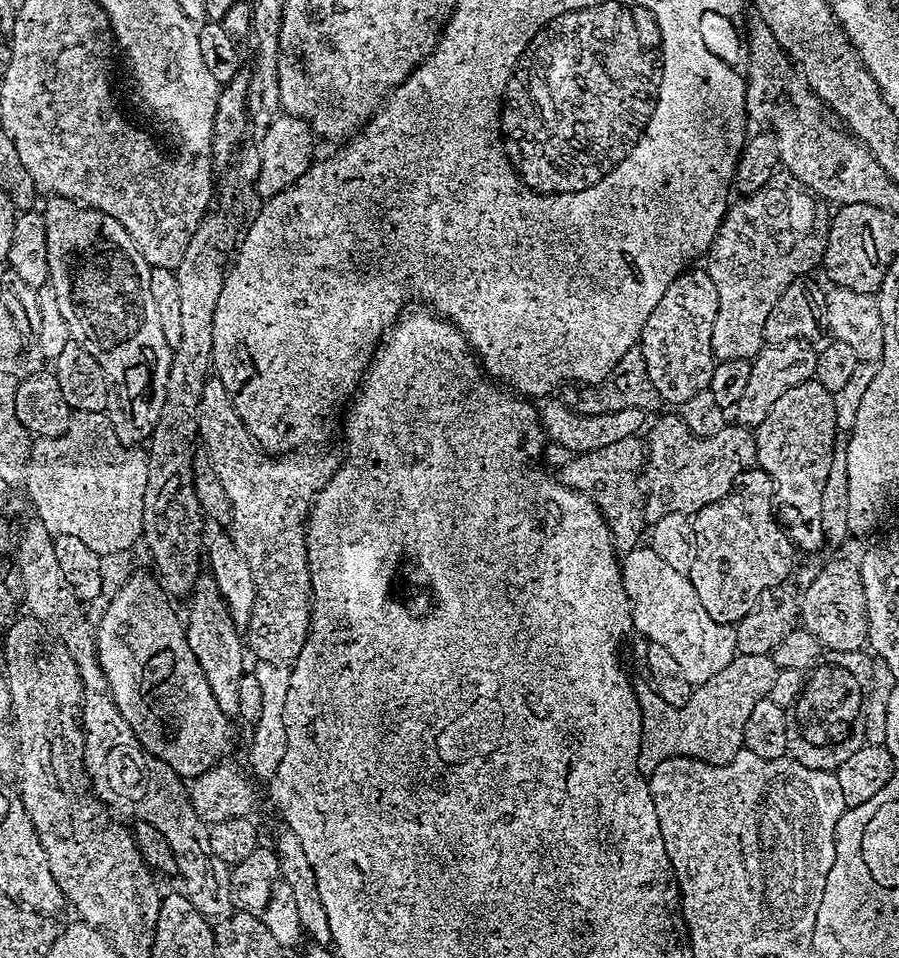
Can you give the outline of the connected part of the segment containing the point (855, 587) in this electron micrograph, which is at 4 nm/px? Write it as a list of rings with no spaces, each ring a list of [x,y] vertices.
[[[832,560],[812,581],[808,584],[804,596],[799,601],[800,620],[802,627],[814,638],[818,638],[821,649],[828,648],[833,654],[842,652],[858,652],[867,645],[868,642],[868,619],[866,618],[866,594],[862,590],[862,578],[860,577],[860,565],[853,560]]]

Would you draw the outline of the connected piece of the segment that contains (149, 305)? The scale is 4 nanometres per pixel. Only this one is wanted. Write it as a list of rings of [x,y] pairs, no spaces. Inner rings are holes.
[[[53,195],[49,200],[52,201],[42,211],[42,219],[50,291],[54,298],[58,298],[58,310],[62,310],[62,318],[66,318],[72,340],[95,358],[108,379],[110,423],[117,438],[125,446],[140,446],[143,440],[145,443],[151,437],[162,414],[162,402],[166,402],[166,378],[170,374],[174,351],[162,334],[154,298],[150,295],[152,268],[146,258],[142,258],[138,246],[134,246],[134,238],[130,238],[114,218],[63,196]]]

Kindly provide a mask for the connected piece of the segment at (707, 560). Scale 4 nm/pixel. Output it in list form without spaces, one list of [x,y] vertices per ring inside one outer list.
[[[759,466],[747,468],[736,484],[718,502],[710,502],[701,512],[695,513],[696,553],[694,566],[686,574],[692,581],[694,590],[698,590],[698,599],[706,614],[723,624],[735,625],[737,620],[750,614],[750,606],[758,602],[758,594],[762,590],[773,588],[787,581],[792,572],[792,552],[794,545],[787,532],[780,526],[777,513],[774,511],[776,488],[772,484],[770,474],[766,474]]]

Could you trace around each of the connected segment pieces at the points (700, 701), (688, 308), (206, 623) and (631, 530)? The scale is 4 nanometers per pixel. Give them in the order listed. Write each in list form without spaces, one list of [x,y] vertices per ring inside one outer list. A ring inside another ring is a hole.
[[[736,655],[730,666],[718,670],[714,678],[695,685],[686,706],[675,708],[658,698],[647,679],[635,681],[638,706],[642,714],[642,734],[638,750],[638,770],[645,778],[651,776],[658,762],[666,758],[689,756],[707,764],[725,764],[744,748],[746,718],[758,701],[765,699],[774,686],[777,669],[771,655]]]
[[[689,266],[666,286],[658,306],[646,318],[638,347],[646,358],[646,374],[654,382],[661,401],[665,405],[685,404],[694,394],[708,391],[708,383],[717,366],[712,354],[714,318],[718,312],[718,290],[710,282],[710,274],[703,267]]]
[[[202,574],[196,579],[189,603],[184,637],[188,639],[198,666],[202,666],[202,674],[206,674],[206,682],[210,682],[210,694],[214,694],[214,702],[218,702],[218,710],[229,718],[239,717],[240,687],[246,674],[246,644],[241,631],[230,618],[226,602],[218,590],[218,582],[214,582],[212,575]]]
[[[639,435],[630,438],[622,438],[622,442],[614,442],[610,446],[602,446],[602,450],[590,450],[568,458],[568,461],[558,471],[558,478],[566,486],[570,486],[576,492],[586,494],[600,507],[600,512],[608,522],[608,529],[612,535],[612,544],[617,553],[623,554],[641,547],[642,533],[646,528],[644,518],[645,489],[640,489],[640,480],[636,475],[641,475],[646,464],[646,444]]]

